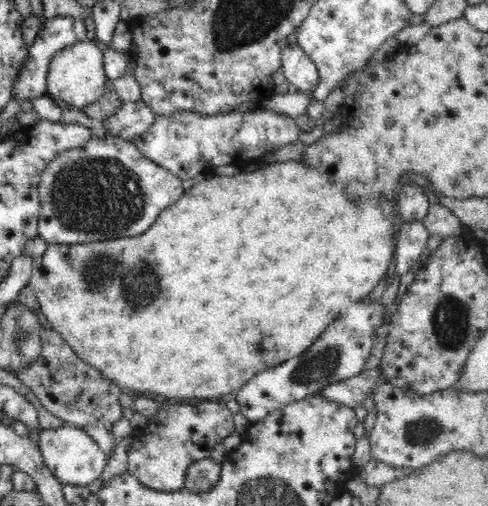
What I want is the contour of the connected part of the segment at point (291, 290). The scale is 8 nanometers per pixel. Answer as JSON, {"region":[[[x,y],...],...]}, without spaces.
{"region":[[[289,160],[286,162],[277,162],[269,165],[265,165],[263,168],[255,172],[247,173],[237,173],[234,176],[217,176],[210,175],[207,181],[201,182],[200,184],[195,184],[189,190],[185,190],[183,196],[179,200],[173,202],[171,206],[164,208],[159,213],[159,218],[157,218],[155,224],[149,228],[145,234],[139,236],[130,236],[127,238],[116,238],[109,239],[108,241],[95,241],[95,242],[84,242],[77,244],[55,244],[47,243],[47,249],[41,256],[34,259],[32,262],[32,273],[29,277],[29,286],[31,290],[35,293],[37,300],[40,304],[40,313],[44,319],[44,322],[55,329],[68,343],[69,346],[78,354],[81,360],[84,360],[87,364],[94,366],[102,376],[108,378],[111,382],[117,384],[123,388],[128,388],[132,390],[137,396],[147,396],[147,394],[161,394],[167,400],[218,400],[227,399],[232,396],[237,390],[240,390],[245,384],[253,378],[257,373],[267,370],[267,368],[273,368],[282,362],[285,362],[291,358],[295,358],[300,354],[303,354],[315,340],[319,339],[319,336],[323,334],[325,326],[332,323],[344,310],[348,309],[350,304],[361,300],[361,298],[367,298],[369,292],[372,292],[374,288],[379,284],[378,282],[386,274],[387,268],[389,268],[389,263],[393,260],[393,250],[396,251],[394,220],[388,219],[381,207],[379,207],[379,201],[377,199],[368,199],[361,201],[359,197],[351,195],[349,189],[341,183],[335,183],[329,181],[329,178],[325,178],[315,169],[307,167],[305,163],[301,163],[297,160]]]}

